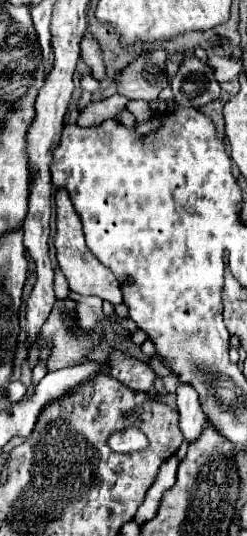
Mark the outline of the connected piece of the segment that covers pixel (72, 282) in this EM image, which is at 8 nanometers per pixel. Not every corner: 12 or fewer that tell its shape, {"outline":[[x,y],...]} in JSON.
{"outline":[[59,189],[53,245],[69,289],[123,303],[117,277],[85,245]]}

